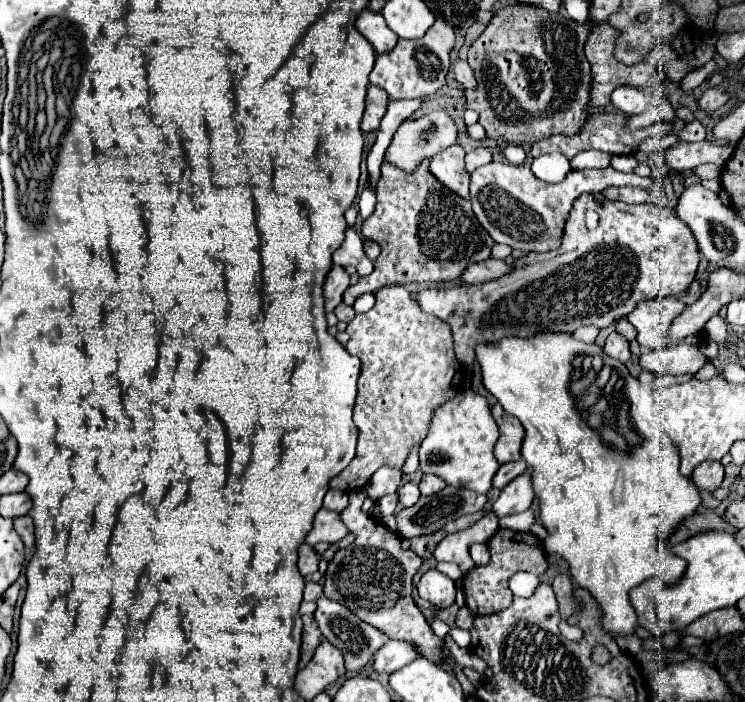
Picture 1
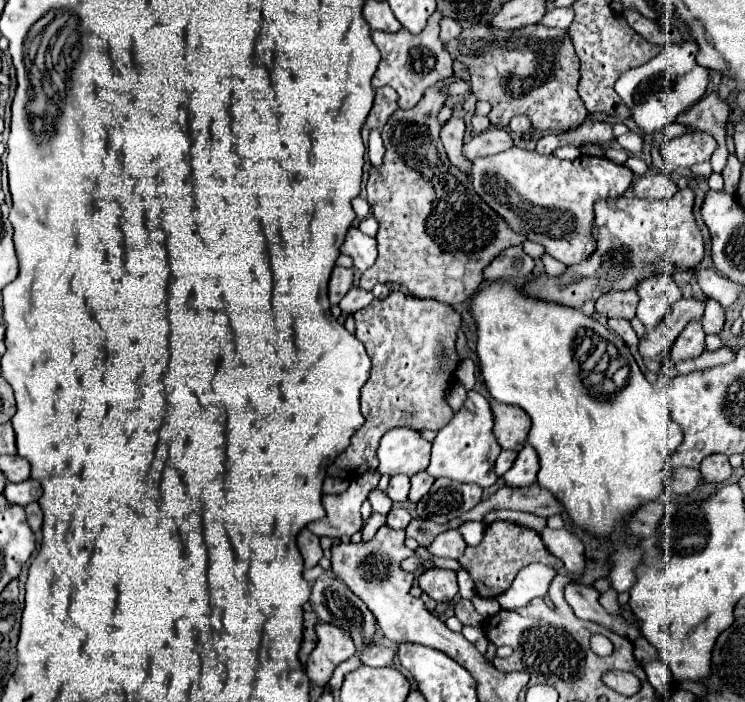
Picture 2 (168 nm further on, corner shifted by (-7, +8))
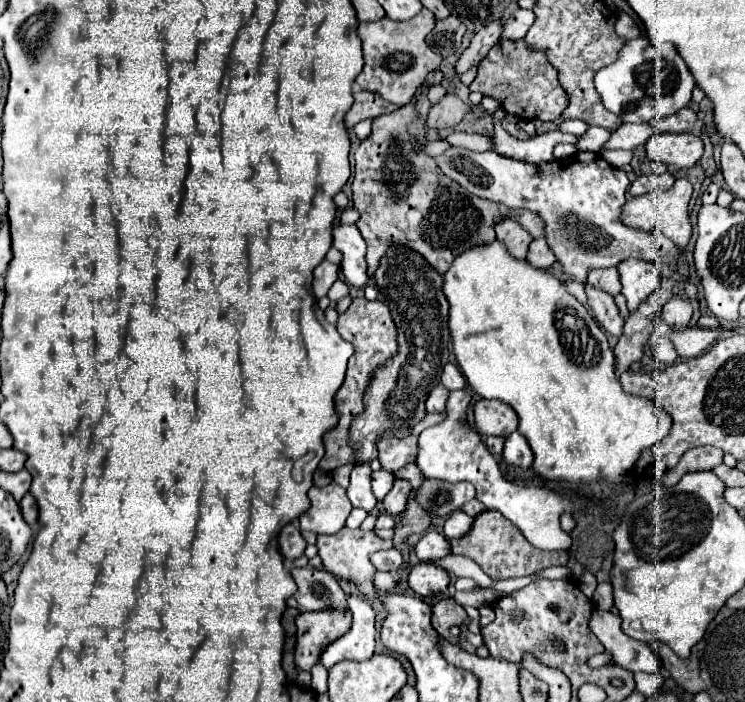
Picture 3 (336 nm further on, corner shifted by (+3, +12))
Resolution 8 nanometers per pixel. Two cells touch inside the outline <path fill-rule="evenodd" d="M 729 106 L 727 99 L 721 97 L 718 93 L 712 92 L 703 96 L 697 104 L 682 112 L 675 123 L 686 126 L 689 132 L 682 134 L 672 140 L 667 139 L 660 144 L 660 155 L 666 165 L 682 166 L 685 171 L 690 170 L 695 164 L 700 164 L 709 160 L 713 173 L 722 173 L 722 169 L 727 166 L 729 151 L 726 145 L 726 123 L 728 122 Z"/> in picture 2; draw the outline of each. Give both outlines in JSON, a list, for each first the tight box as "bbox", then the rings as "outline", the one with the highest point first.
[{"bbox":[675,92,729,173],"outline":[[[712,92],[703,96],[697,104],[682,112],[675,123],[686,126],[690,131],[707,132],[716,140],[716,150],[710,157],[713,173],[722,173],[727,166],[729,151],[726,145],[726,123],[728,122],[729,106],[727,99]]]},{"bbox":[659,131,716,171],"outline":[[[689,131],[672,140],[664,140],[659,152],[666,165],[682,166],[688,171],[695,164],[710,160],[716,145],[716,140],[707,132]]]}]

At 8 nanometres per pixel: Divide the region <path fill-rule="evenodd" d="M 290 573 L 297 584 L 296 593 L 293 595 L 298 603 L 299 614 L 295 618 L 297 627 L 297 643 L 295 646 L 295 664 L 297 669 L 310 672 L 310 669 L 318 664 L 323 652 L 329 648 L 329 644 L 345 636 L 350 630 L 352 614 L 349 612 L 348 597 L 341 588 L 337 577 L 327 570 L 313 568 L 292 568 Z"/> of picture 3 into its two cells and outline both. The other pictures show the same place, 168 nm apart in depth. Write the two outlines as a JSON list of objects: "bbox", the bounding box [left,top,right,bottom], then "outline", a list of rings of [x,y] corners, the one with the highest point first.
[{"bbox":[290,568,349,612],"outline":[[[292,568],[290,573],[297,584],[293,595],[298,603],[299,612],[320,612],[336,609],[349,611],[348,597],[341,588],[337,577],[327,570],[313,568]]]},{"bbox":[295,609,352,672],"outline":[[[336,609],[320,612],[299,612],[295,618],[297,643],[295,664],[297,669],[310,672],[318,664],[329,644],[345,636],[350,630],[352,614]]]}]

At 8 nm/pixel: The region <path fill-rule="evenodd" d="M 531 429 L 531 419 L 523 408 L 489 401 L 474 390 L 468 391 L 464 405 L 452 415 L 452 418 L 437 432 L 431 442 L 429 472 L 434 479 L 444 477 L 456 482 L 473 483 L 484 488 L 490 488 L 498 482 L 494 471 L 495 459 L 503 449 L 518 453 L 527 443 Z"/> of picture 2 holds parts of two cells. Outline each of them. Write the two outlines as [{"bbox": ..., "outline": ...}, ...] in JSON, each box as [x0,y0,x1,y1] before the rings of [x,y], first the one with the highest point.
[{"bbox":[429,390,503,488],"outline":[[[474,390],[468,391],[464,405],[452,415],[452,418],[437,432],[431,442],[429,472],[434,479],[444,477],[456,482],[473,483],[484,488],[490,488],[498,482],[494,471],[495,459],[503,450],[493,435],[494,418],[489,401]]]},{"bbox":[489,399,531,453],"outline":[[[489,399],[494,418],[493,435],[500,447],[518,453],[527,443],[531,419],[523,408]]]}]

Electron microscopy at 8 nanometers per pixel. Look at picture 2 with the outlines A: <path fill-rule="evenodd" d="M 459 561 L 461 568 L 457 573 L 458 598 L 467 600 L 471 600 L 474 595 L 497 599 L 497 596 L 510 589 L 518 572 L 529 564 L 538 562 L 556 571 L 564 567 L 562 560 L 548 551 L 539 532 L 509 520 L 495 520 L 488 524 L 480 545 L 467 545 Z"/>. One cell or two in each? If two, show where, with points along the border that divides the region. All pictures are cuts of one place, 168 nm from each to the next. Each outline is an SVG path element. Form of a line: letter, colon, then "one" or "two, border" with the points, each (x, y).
A: two, border (461, 567), (472, 579), (476, 594)

